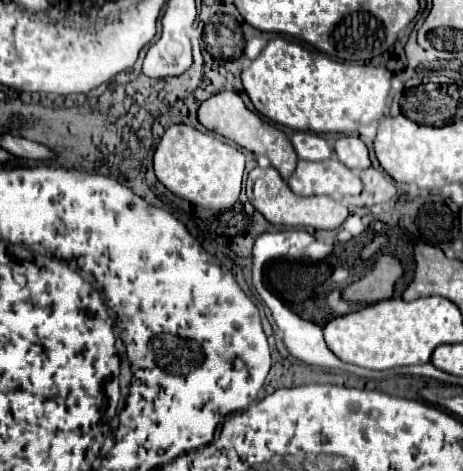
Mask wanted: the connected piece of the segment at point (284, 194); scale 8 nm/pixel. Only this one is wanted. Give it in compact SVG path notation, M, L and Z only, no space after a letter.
M274 167L252 169L246 179L246 195L250 203L272 223L286 227L314 227L314 229L338 229L348 217L348 209L332 197L300 197L292 193L288 183Z

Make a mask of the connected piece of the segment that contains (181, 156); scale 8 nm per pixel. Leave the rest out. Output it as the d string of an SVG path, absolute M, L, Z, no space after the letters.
M170 125L154 151L154 171L158 181L172 191L204 209L228 209L238 201L242 175L244 175L244 153L236 147L202 133L188 125Z

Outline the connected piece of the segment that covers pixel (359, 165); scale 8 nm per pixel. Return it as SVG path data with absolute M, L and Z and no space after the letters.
M350 135L350 137L340 137L336 143L334 143L334 153L338 155L338 159L350 167L352 171L362 171L366 167L370 167L370 157L368 157L368 149L366 145Z

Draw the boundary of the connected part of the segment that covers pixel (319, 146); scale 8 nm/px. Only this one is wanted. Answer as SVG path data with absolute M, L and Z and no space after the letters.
M302 131L294 133L292 145L298 157L306 161L322 161L332 155L332 147L320 135L314 135L314 133L302 133Z

